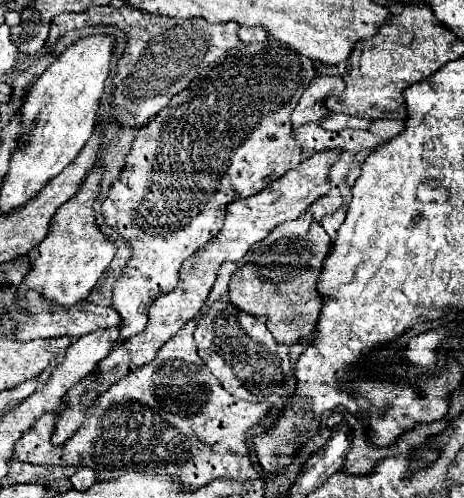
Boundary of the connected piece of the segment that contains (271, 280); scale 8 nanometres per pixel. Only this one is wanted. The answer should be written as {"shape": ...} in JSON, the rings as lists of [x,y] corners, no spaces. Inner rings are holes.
{"shape":[[[319,222],[311,224],[307,236],[311,236],[311,252],[317,252],[315,266],[295,262],[303,252],[303,236],[301,236],[293,240],[275,240],[267,248],[259,250],[259,254],[251,256],[251,260],[239,266],[231,276],[231,284],[229,284],[231,302],[247,314],[267,316],[269,330],[279,344],[295,344],[303,336],[311,334],[315,330],[315,320],[319,318],[319,312],[323,308],[321,296],[317,292],[317,276],[321,274],[323,262],[331,250],[331,238],[321,228]]]}

